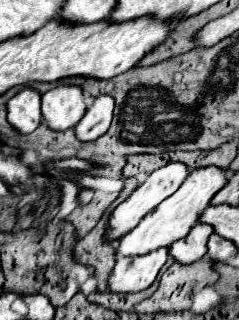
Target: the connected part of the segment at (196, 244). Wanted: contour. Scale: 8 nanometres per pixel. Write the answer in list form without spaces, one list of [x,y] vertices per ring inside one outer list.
[[[198,223],[196,227],[190,229],[190,233],[180,239],[178,243],[172,243],[168,247],[170,257],[174,257],[180,265],[190,265],[198,259],[202,259],[206,255],[206,239],[212,235],[212,227],[210,225],[202,225]]]

